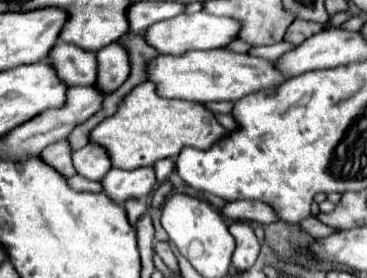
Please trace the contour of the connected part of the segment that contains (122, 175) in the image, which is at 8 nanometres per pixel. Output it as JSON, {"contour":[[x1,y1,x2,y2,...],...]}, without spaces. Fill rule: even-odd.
{"contour":[[111,168,103,178,103,190,111,200,123,204,127,198,147,198,157,184,153,168,115,170]]}

